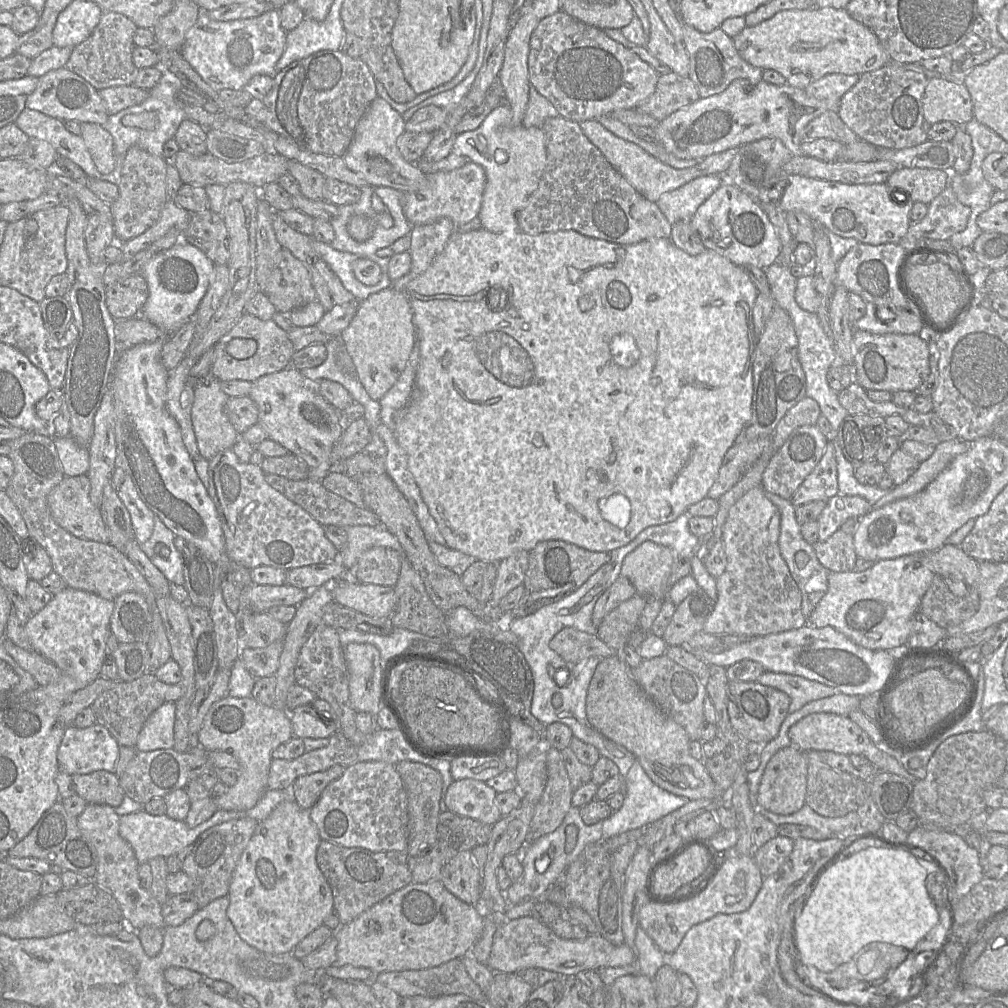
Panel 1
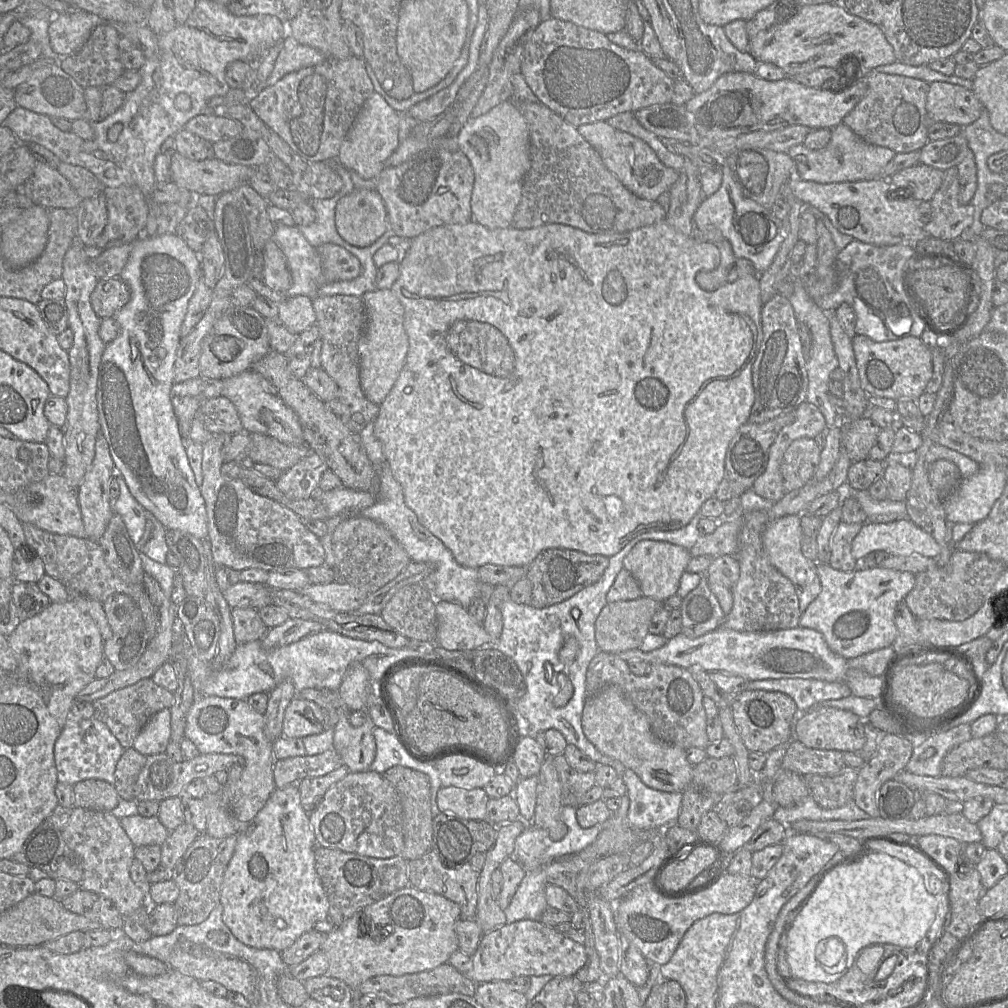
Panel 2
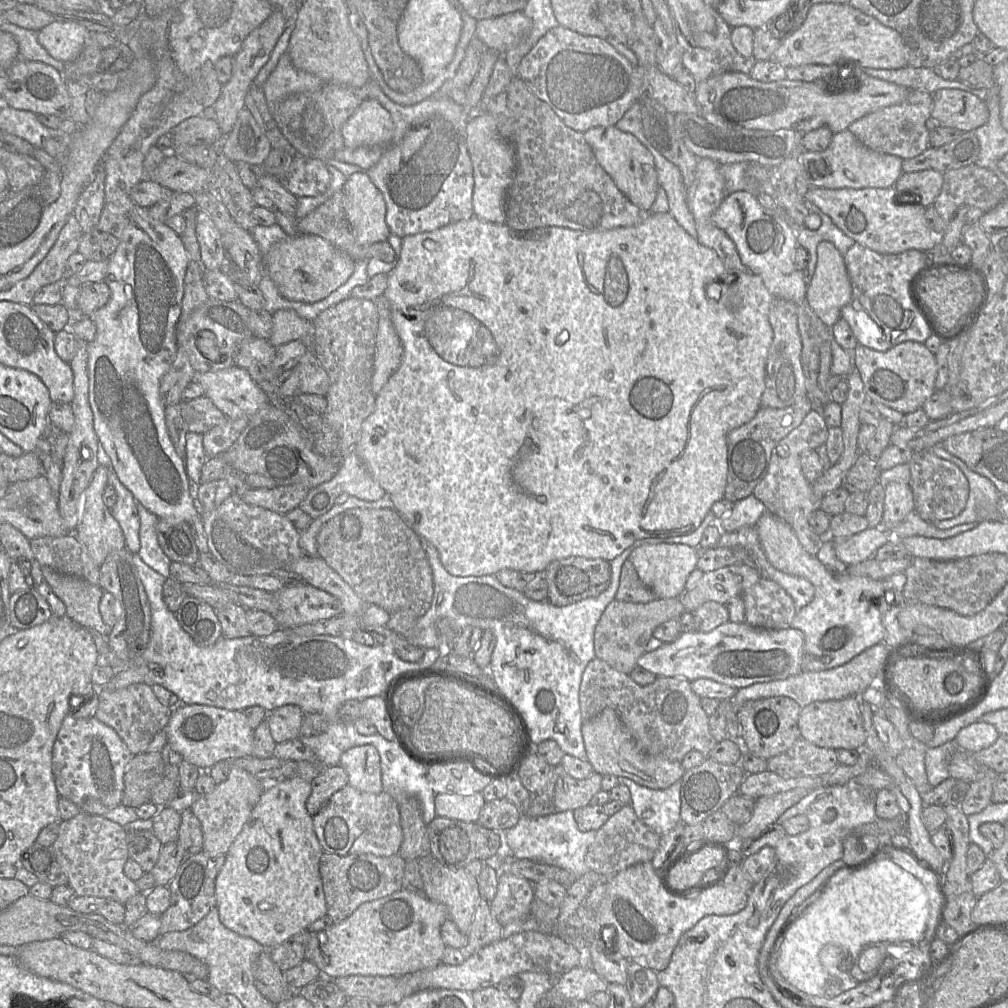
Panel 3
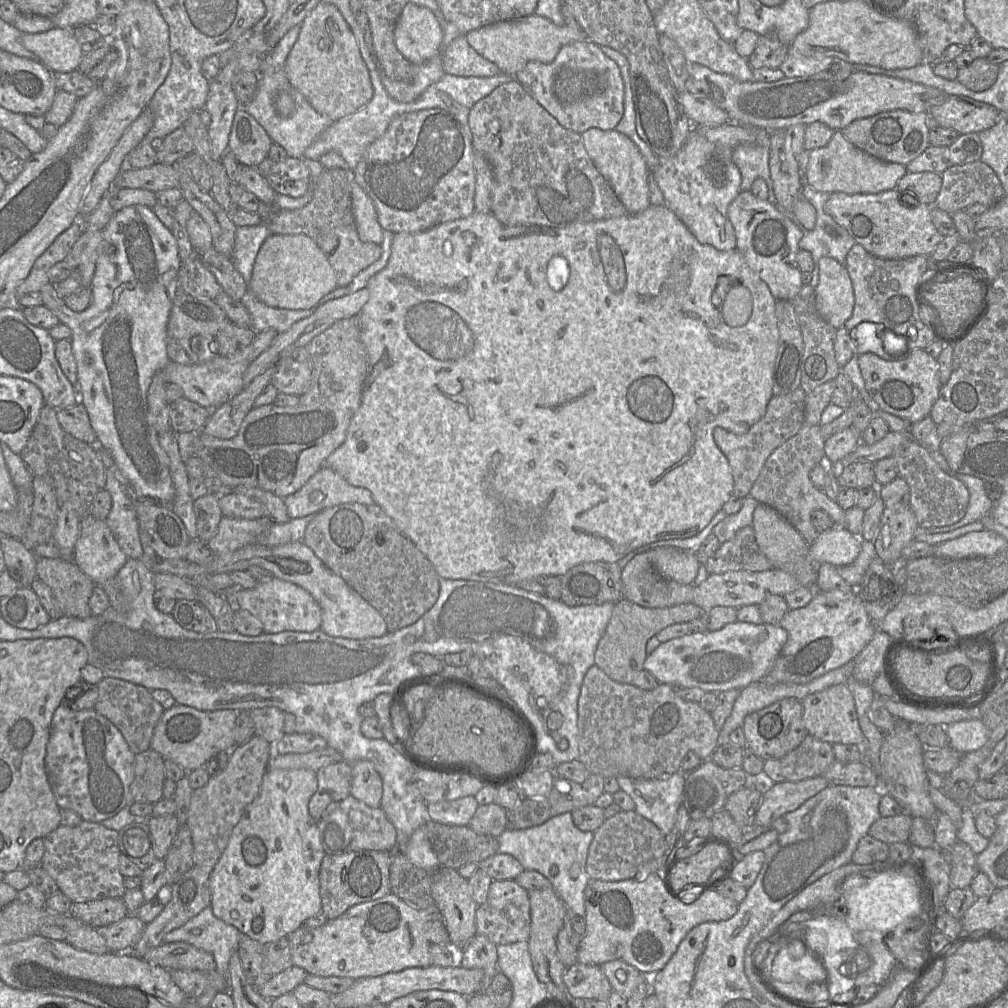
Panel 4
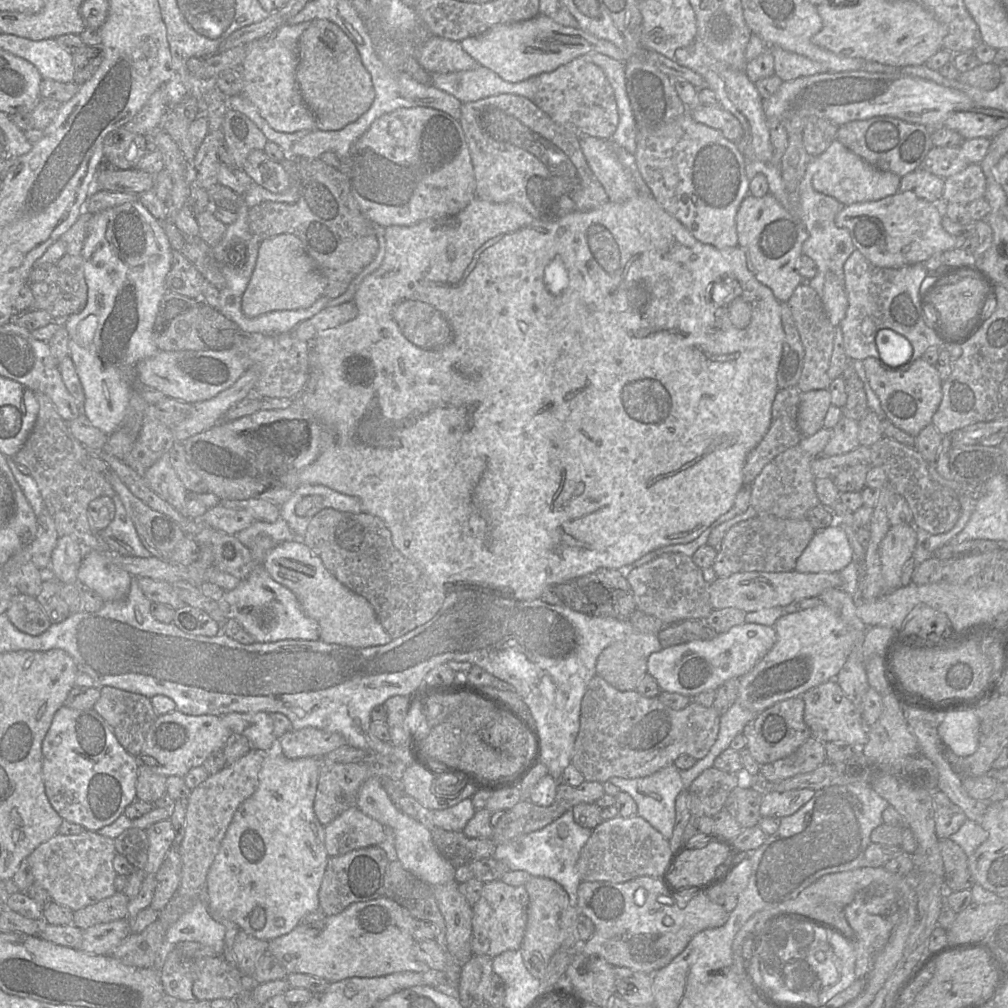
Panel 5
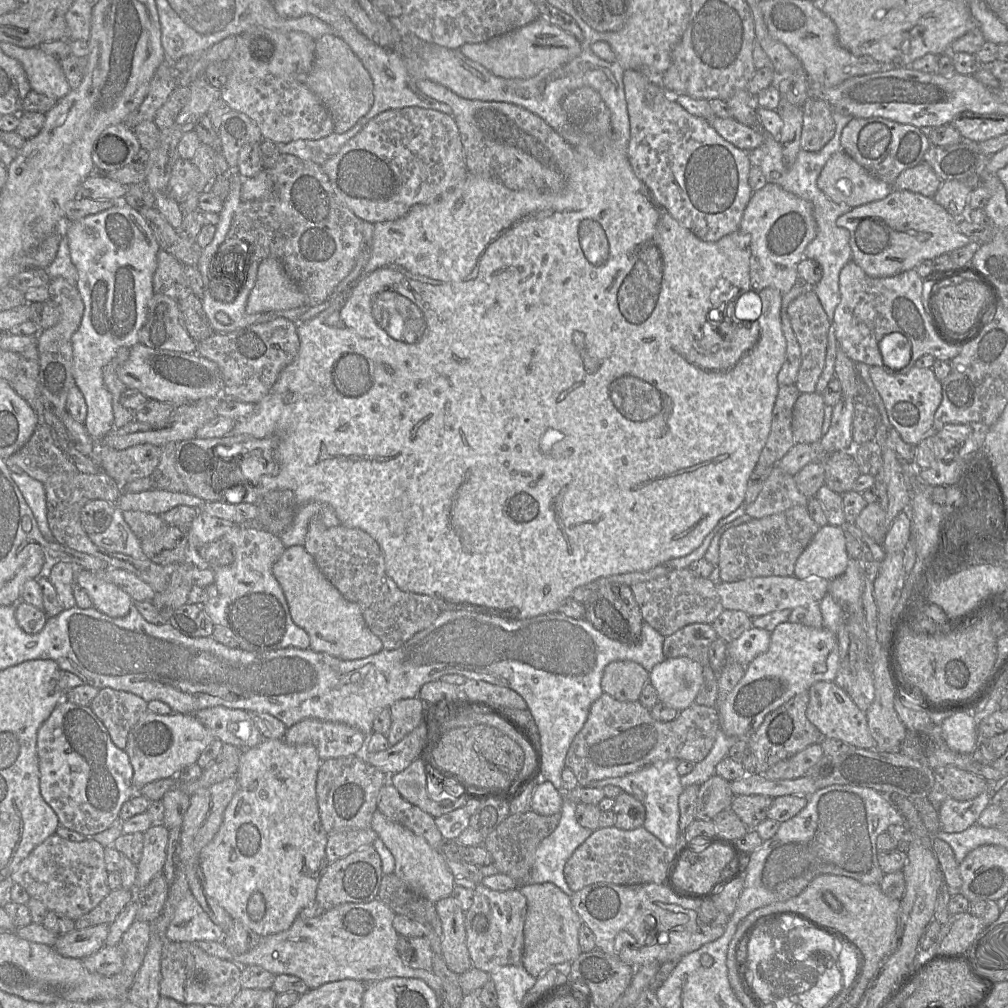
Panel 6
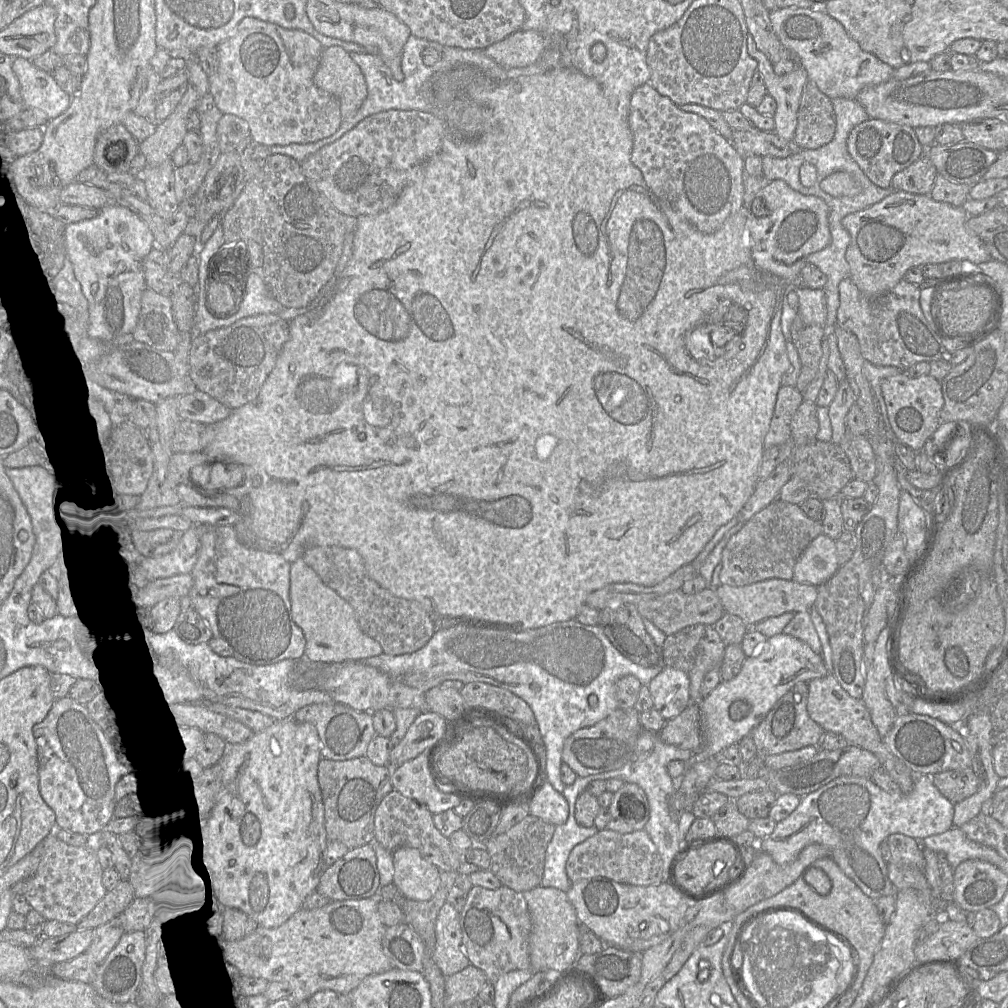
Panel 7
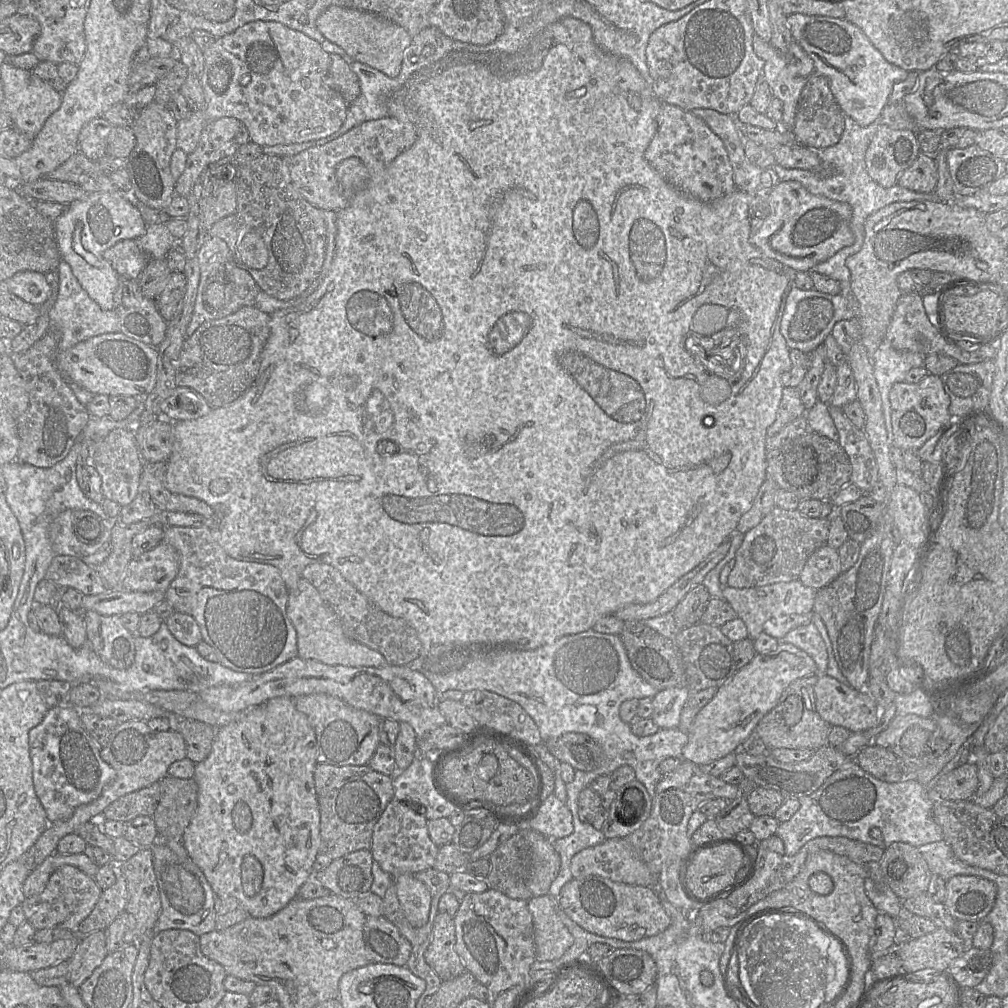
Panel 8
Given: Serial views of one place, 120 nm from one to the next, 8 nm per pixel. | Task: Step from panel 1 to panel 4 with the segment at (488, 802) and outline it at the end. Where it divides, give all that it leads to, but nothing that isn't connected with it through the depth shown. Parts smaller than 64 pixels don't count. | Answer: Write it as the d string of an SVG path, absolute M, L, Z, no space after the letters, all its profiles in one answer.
M475 796L428 804L430 819L456 826L468 826L479 804Z

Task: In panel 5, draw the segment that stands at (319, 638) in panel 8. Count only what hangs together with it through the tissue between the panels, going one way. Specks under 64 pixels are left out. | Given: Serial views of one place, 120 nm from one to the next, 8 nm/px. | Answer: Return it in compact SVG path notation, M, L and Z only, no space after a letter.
M302 539L276 544L266 555L263 565L276 582L295 594L304 613L318 622L320 640L352 648L384 645L392 640L371 604L333 576Z

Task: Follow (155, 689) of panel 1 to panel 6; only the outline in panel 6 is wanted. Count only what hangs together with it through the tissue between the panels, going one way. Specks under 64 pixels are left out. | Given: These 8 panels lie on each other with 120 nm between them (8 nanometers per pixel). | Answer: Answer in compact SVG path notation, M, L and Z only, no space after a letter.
M113 688L100 689L89 706L107 728L113 743L123 750L129 732L148 711L148 702L140 696Z

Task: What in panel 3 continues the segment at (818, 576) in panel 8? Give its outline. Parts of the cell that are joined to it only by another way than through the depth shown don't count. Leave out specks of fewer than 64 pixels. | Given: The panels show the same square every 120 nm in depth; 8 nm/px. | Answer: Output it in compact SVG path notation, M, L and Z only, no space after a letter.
M881 527L867 528L845 540L834 540L837 557L848 567L874 556L878 548L891 541L891 534Z

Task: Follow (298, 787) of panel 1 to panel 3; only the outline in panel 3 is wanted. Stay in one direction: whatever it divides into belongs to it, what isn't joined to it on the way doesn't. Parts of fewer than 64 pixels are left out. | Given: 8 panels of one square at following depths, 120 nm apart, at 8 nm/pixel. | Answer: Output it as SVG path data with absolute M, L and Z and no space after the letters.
M341 765L325 768L311 781L312 791L306 802L308 813L312 816L318 814L318 808L348 784L348 775Z

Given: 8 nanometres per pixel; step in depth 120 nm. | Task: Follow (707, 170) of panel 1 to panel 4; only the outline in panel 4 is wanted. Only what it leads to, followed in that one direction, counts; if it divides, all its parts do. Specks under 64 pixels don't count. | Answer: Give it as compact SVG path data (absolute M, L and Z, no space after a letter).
M592 128L581 134L584 147L599 173L605 178L629 214L636 214L650 206L650 169L636 144L616 131Z

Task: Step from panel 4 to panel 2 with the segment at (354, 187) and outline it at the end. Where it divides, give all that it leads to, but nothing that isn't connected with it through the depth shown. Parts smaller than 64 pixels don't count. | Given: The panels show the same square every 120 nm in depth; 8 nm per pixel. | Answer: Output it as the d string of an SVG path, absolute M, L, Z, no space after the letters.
M355 188L337 203L335 221L346 242L367 247L386 232L387 209L377 190Z

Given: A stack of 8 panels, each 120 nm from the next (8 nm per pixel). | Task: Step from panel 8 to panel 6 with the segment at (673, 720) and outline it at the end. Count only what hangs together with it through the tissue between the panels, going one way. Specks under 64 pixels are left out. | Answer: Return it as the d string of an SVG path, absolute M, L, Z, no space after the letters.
M687 657L666 658L649 673L658 700L679 712L695 702L703 681L702 666Z

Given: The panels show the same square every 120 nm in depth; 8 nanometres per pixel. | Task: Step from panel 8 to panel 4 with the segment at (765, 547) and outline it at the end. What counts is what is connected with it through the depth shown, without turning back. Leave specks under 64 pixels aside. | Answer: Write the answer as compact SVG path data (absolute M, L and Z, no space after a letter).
M752 525L739 529L732 539L720 544L704 565L709 574L765 571L774 567L759 549Z

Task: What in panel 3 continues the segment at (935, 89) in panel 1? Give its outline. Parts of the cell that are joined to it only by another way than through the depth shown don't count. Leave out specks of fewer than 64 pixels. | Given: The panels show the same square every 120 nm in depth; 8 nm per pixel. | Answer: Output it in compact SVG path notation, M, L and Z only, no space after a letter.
M943 88L932 94L931 117L939 126L973 131L989 118L985 101L974 94L952 88Z

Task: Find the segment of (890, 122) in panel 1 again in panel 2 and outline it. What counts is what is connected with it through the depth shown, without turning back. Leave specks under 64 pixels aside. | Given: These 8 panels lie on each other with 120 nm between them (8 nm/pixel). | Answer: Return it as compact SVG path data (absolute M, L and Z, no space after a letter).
M875 69L863 71L867 76L868 90L863 99L842 120L865 142L886 147L895 153L920 151L928 139L930 120L926 111L926 97L929 84L923 80L893 74Z

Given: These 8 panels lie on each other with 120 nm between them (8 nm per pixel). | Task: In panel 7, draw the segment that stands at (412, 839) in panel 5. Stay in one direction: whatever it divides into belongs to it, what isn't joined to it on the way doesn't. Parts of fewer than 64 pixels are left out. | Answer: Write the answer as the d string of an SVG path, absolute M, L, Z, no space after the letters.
M400 847L393 852L393 883L408 900L428 901L439 889L441 871L416 848Z

